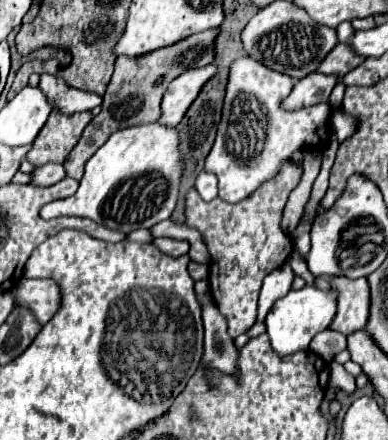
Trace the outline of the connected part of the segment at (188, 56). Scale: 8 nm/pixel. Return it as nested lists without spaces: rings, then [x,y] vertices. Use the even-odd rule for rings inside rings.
[[[217,29],[203,31],[203,33],[193,35],[189,39],[183,39],[179,43],[173,43],[171,47],[163,47],[159,51],[153,51],[151,55],[141,55],[139,59],[117,57],[115,73],[113,73],[113,77],[107,85],[105,95],[103,95],[101,113],[91,119],[91,123],[85,127],[81,139],[71,149],[71,153],[67,155],[67,161],[63,163],[67,177],[79,181],[83,177],[83,163],[91,157],[91,153],[95,153],[109,139],[111,133],[115,133],[119,129],[133,127],[133,125],[143,125],[143,123],[157,121],[159,119],[159,103],[161,103],[161,97],[163,97],[167,85],[175,77],[185,73],[187,69],[203,67],[203,65],[213,61],[211,43],[215,39],[215,31]],[[127,71],[131,71],[131,79],[127,79]]]

